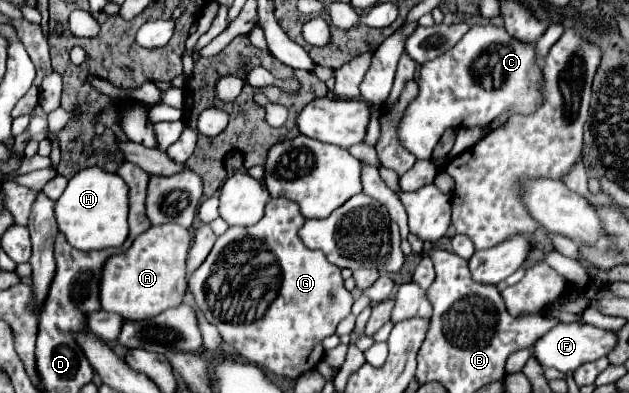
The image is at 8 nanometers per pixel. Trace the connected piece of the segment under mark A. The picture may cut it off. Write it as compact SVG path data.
M161 224L161 226L151 226L147 232L139 234L133 242L133 246L123 252L115 254L107 260L101 276L101 306L107 312L121 314L125 320L147 320L153 318L155 314L161 314L163 310L175 308L183 302L185 290L187 290L187 254L191 248L191 234L183 226L175 224Z

